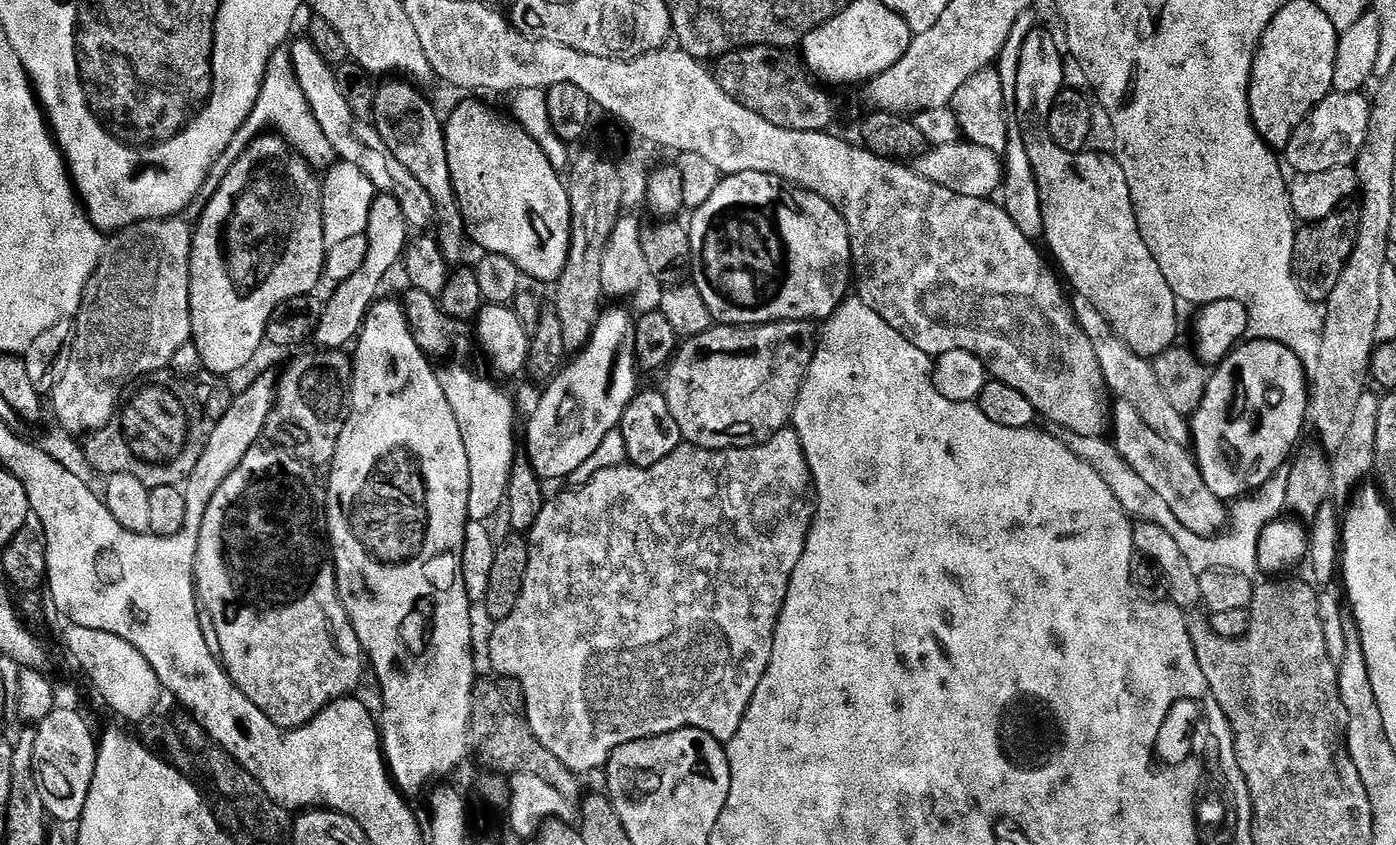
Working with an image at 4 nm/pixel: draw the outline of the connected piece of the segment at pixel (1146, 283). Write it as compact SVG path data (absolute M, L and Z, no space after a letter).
M1027 128L1019 139L1028 155L1026 164L1032 168L1035 176L1043 224L1042 240L1048 243L1053 256L1051 259L1054 264L1056 259L1055 267L1066 284L1068 279L1067 287L1072 287L1112 327L1112 332L1116 335L1113 337L1133 355L1154 358L1173 347L1177 343L1178 301L1170 286L1166 286L1166 280L1162 278L1162 272L1158 270L1158 264L1154 262L1138 230L1128 183L1115 155L1099 156L1096 152L1088 152L1089 150L1070 152L1054 140L1045 138L1039 128Z

